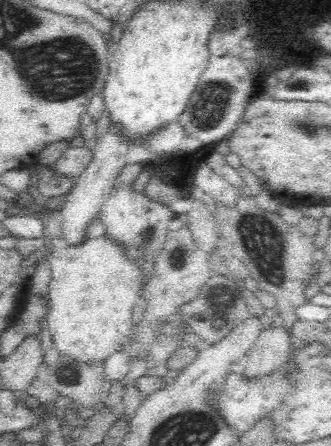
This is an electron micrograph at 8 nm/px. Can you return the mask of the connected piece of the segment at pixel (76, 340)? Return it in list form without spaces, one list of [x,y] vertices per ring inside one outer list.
[[[108,236],[98,239],[86,239],[82,245],[67,246],[50,253],[50,285],[48,287],[49,310],[47,313],[47,331],[60,356],[66,356],[78,362],[91,364],[102,362],[110,353],[118,351],[126,341],[132,329],[132,305],[138,301],[138,289],[142,283],[142,271],[132,261],[125,249],[113,243]]]

